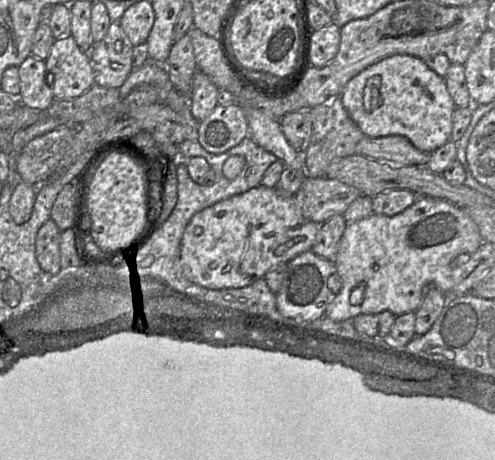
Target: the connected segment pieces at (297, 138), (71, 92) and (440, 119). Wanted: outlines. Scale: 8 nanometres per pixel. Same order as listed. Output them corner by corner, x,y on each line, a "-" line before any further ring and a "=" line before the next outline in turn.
297,110
285,114
280,120
281,130
291,146
304,153
312,135
312,121
309,110
=
72,35
55,40
45,66
53,75
55,100
77,98
94,84
89,52
81,50
=
396,54
379,60
353,77
340,98
351,119
367,137
400,135
426,152
434,152
451,140
455,103
445,78
418,57

